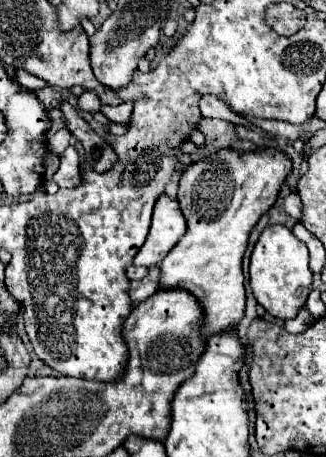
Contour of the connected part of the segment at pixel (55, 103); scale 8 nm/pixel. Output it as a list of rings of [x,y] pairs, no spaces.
[[[49,86],[43,88],[43,90],[39,90],[39,92],[37,92],[37,98],[45,104],[47,110],[51,110],[51,108],[59,108],[59,106],[61,106],[59,102],[65,100],[57,90],[53,90],[53,88],[49,88]]]

